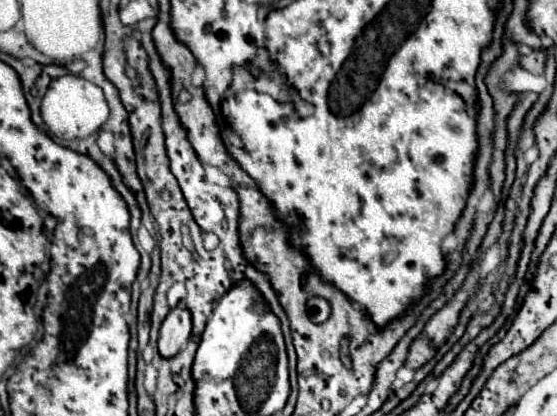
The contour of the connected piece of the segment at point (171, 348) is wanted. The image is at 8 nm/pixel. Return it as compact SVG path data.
M175 307L169 311L169 315L165 317L163 325L161 325L161 333L159 333L159 353L163 357L173 357L179 353L179 349L183 345L187 345L189 337L191 337L191 313L185 307Z

